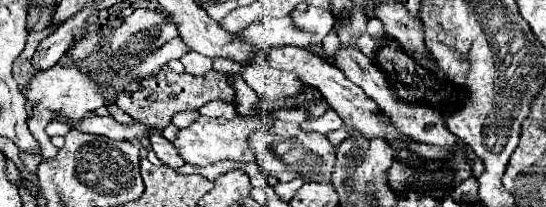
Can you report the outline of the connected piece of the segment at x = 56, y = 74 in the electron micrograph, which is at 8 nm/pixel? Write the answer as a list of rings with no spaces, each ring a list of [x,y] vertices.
[[[53,65],[51,69],[47,71],[41,71],[37,73],[31,83],[25,87],[25,95],[33,101],[33,117],[29,117],[27,125],[29,125],[29,131],[31,135],[37,139],[39,143],[39,151],[41,153],[25,153],[21,151],[19,157],[21,157],[21,163],[23,167],[29,171],[29,173],[37,173],[37,165],[43,161],[43,159],[49,159],[49,157],[55,157],[57,155],[57,147],[51,143],[51,139],[45,135],[45,125],[49,121],[53,121],[55,117],[55,111],[63,111],[63,115],[71,115],[71,117],[87,117],[91,111],[99,109],[105,105],[105,99],[101,95],[101,89],[95,85],[93,77],[89,75],[89,71],[83,71],[75,65]]]

